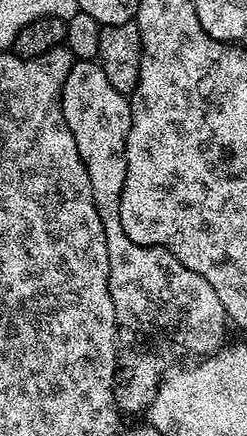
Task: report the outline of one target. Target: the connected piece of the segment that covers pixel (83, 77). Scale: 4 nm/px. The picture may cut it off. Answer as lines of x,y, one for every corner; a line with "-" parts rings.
77,60
72,64
69,76
63,85
62,104
65,124
69,128
69,132
73,132
73,140
77,140
77,152
81,152
81,160
89,172
89,184
93,184
93,200
97,204
97,216
101,216
101,224
105,228
105,244
109,244
109,296
113,296
113,312
115,313
115,327
117,328
115,359
119,362
119,368
115,376
115,403
118,404
120,411
124,415
137,413
140,415
143,411
146,411
152,400
155,399
157,388
163,383
164,378
167,377
172,368
178,367
184,360
202,360
210,356
210,354
215,354
223,349
225,345
223,337
226,336
227,330
229,331
229,319
221,300
217,297
217,292
213,292
213,284
209,284
209,280
205,280
205,276
197,276
197,272
185,268
185,264
181,264
181,260
177,260
177,256
173,256
165,248
142,246
133,240
129,240
129,236
125,236
125,228
121,228
119,205
121,204
121,192
125,180
125,168
127,167
125,164
125,148
127,147
127,137
131,127
131,103
128,95
117,92
117,88
113,88
113,84
109,84
102,65
98,61

